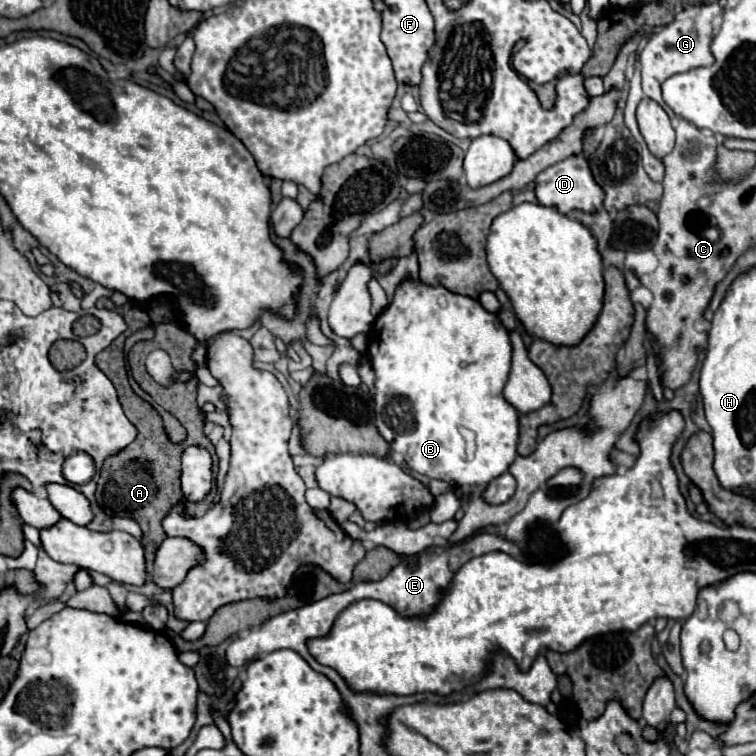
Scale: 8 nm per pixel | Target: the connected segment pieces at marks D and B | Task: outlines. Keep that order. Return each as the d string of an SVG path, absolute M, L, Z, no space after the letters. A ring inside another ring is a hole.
M568 157L564 161L558 161L554 165L550 165L548 169L544 169L538 177L536 177L536 199L542 205L556 205L558 211L568 213L570 209L580 209L580 211L598 211L602 209L602 189L598 189L598 183L594 181L594 177L590 177L590 165L586 161L586 157Z
M402 281L400 287L396 289L394 301L376 319L376 323L374 323L374 327L372 327L370 335L368 335L368 355L372 357L372 367L376 371L376 397L374 397L376 407L374 407L374 415L376 415L378 433L388 441L392 451L404 455L404 461L412 471L422 473L422 475L426 475L430 479L446 481L446 483L462 487L462 489L472 487L472 485L486 485L492 479L496 479L498 475L502 475L504 471L508 471L510 463L516 459L516 447L518 447L518 413L502 395L502 389L504 389L508 373L510 373L512 345L510 345L508 331L502 327L502 323L498 321L498 317L494 313L486 313L486 309L482 309L482 305L478 301L470 301L470 297L458 297L458 295L450 293L448 289L430 289L430 285L418 285L418 281ZM458 427L466 427L466 429L472 429L476 433L478 451L476 451L472 461L468 461L464 457L464 439L458 437Z

